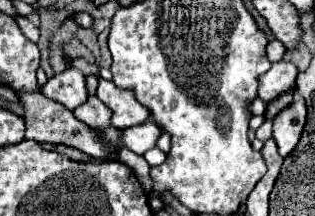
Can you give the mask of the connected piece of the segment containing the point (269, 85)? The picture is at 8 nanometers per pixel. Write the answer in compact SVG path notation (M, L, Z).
M288 61L274 63L262 77L258 77L258 97L262 101L272 101L296 85L298 69Z

